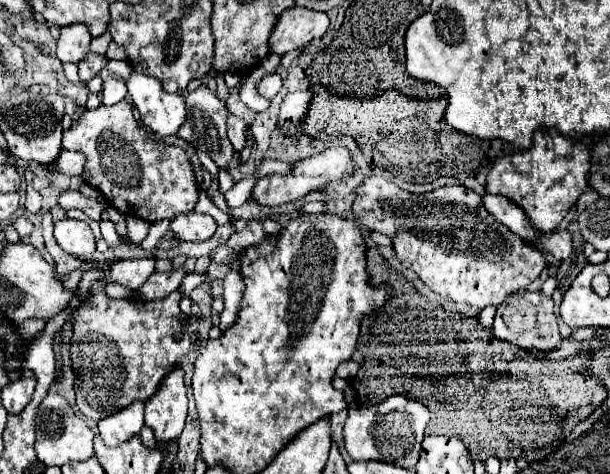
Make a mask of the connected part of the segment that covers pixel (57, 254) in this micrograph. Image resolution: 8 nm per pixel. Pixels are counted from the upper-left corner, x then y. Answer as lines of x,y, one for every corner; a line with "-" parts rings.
49,212
43,214
41,226
43,226
43,238
45,238
45,244
47,244
47,250
49,250
49,254
51,254
53,260
55,260
55,274
57,274
59,278
63,278
65,274
81,268
83,262
81,262
79,258
73,258
73,256
69,256
69,254
65,254
65,252
57,246
55,238
53,238
53,232
51,232
51,230
53,230
53,220
51,220
51,214
49,214

